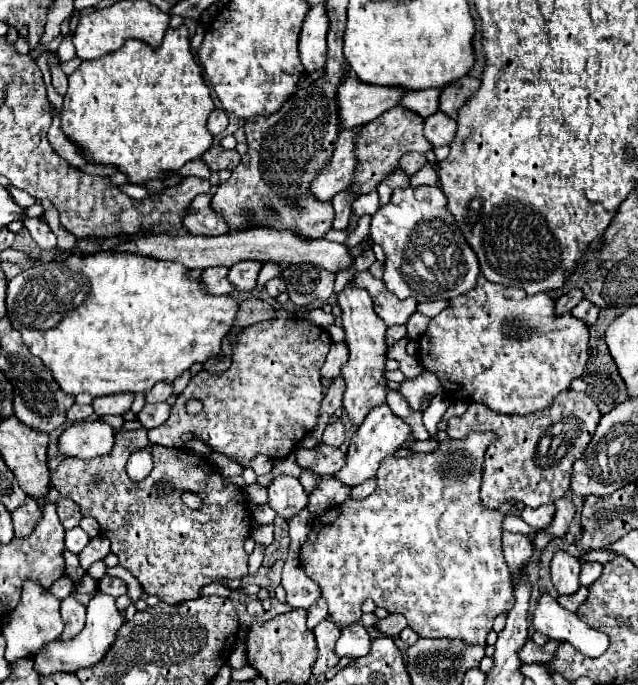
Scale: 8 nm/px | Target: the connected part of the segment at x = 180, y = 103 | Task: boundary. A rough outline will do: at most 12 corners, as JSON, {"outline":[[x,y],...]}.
{"outline":[[187,28],[69,76],[61,130],[131,184],[213,144]]}

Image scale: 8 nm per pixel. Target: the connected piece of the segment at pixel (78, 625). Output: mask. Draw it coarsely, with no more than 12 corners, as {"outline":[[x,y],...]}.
{"outline":[[75,594],[61,600],[69,640],[85,626],[85,606]]}

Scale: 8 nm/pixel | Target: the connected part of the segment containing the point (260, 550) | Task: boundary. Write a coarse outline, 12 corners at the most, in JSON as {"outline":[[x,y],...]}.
{"outline":[[256,544],[249,555],[248,570],[260,568],[265,548]]}

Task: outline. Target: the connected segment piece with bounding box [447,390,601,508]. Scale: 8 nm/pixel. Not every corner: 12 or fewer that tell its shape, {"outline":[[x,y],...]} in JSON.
{"outline":[[567,390],[505,416],[471,402],[451,438],[497,434],[481,502],[565,496],[601,414]]}

